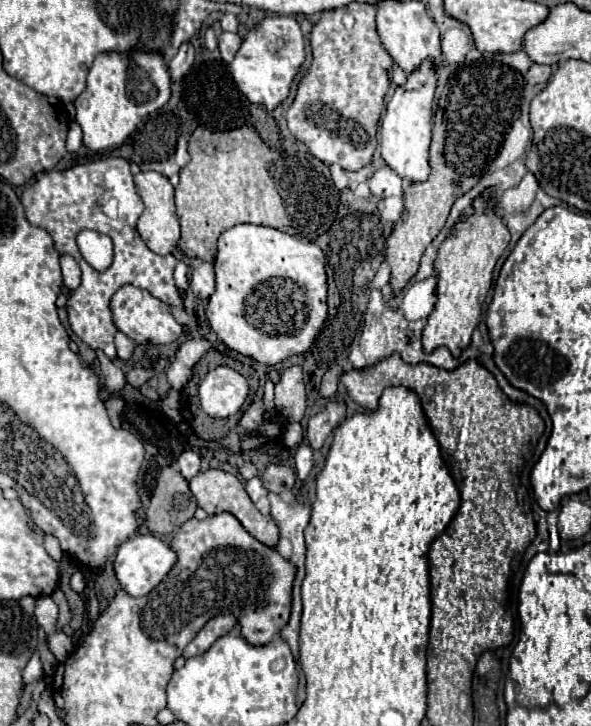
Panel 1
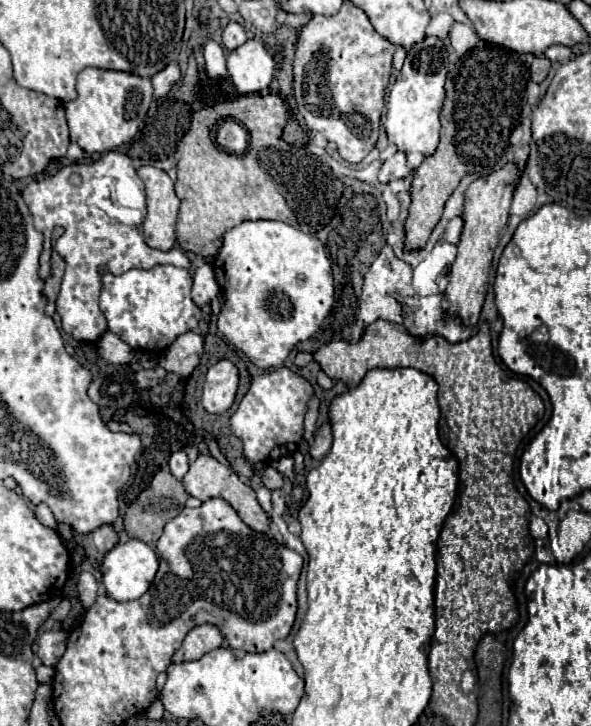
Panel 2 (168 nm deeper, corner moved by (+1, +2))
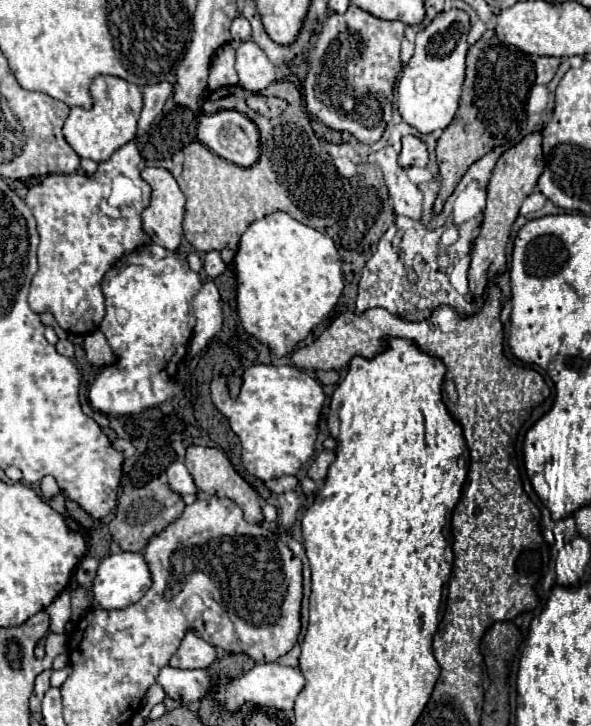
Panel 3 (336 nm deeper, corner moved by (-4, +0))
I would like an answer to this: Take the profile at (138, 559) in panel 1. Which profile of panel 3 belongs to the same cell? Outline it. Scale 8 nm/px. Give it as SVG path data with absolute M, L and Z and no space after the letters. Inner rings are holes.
M121 551L121 553L105 557L99 563L99 571L97 571L97 577L93 581L95 601L103 609L129 607L129 605L137 603L147 593L149 587L151 587L151 571L149 571L145 557L141 553L129 553L129 551Z

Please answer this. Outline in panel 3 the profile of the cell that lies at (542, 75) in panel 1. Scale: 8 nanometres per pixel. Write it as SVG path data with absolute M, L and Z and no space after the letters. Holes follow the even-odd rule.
M537 57L537 61L535 61L537 83L539 83L539 85L547 85L547 83L553 79L559 63L561 63L561 61L559 61L557 57Z

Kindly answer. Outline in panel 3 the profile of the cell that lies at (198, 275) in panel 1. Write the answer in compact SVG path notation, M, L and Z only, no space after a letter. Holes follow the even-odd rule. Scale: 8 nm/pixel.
M213 281L203 283L201 291L193 299L193 311L197 317L197 325L195 325L195 337L189 343L189 353L197 355L221 329L223 321L221 296Z

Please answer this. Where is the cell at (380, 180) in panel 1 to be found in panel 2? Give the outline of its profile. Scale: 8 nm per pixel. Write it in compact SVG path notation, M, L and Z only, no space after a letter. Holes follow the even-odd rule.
M398 151L394 157L384 161L384 165L380 169L380 181L388 183L394 179L404 179L404 177L408 177L408 173L410 173L410 169L406 165L406 153Z

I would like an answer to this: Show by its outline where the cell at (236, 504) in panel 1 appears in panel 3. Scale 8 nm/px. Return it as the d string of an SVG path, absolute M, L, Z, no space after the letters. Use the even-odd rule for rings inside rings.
M189 447L187 449L187 461L185 461L197 489L207 495L217 495L217 497L229 497L233 499L245 513L247 521L251 523L263 523L263 513L261 513L261 497L257 491L233 469L229 459L219 451L211 447Z

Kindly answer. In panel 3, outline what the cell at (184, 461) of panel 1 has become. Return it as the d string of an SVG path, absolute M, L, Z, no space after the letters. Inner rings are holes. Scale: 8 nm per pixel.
M173 461L173 463L167 467L167 477L169 477L169 487L175 489L179 495L199 493L183 461Z

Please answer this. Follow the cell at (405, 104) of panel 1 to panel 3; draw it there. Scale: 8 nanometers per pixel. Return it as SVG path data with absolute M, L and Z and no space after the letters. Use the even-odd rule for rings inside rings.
M459 9L439 13L423 31L417 33L415 53L407 65L403 65L399 85L397 85L397 109L401 119L415 127L421 135L443 131L449 127L457 113L457 101L461 95L461 85L465 77L465 53L467 53L467 33L469 33L469 15Z

